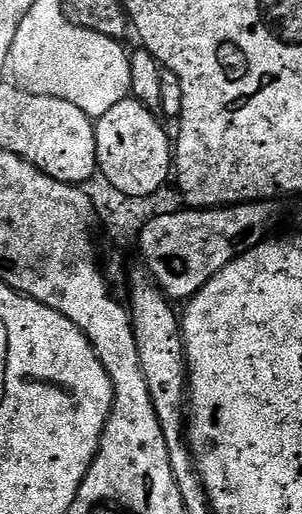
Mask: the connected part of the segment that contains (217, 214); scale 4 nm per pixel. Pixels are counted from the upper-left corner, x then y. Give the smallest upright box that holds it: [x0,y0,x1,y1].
[137,200,275,302]

